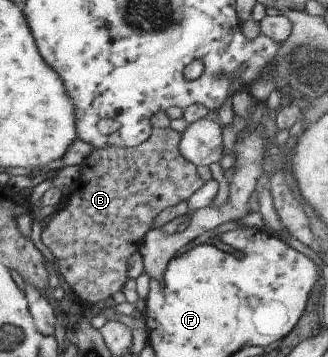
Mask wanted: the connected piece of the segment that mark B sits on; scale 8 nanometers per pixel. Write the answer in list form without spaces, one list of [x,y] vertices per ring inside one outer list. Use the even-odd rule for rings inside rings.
[[[169,127],[152,128],[149,136],[135,146],[98,148],[90,151],[79,165],[79,178],[68,195],[65,208],[44,223],[40,241],[50,250],[59,275],[66,287],[78,297],[81,306],[91,306],[122,289],[126,278],[126,259],[137,251],[144,234],[156,214],[167,207],[185,201],[204,182],[197,174],[197,166],[187,162],[177,149],[179,133]]]

